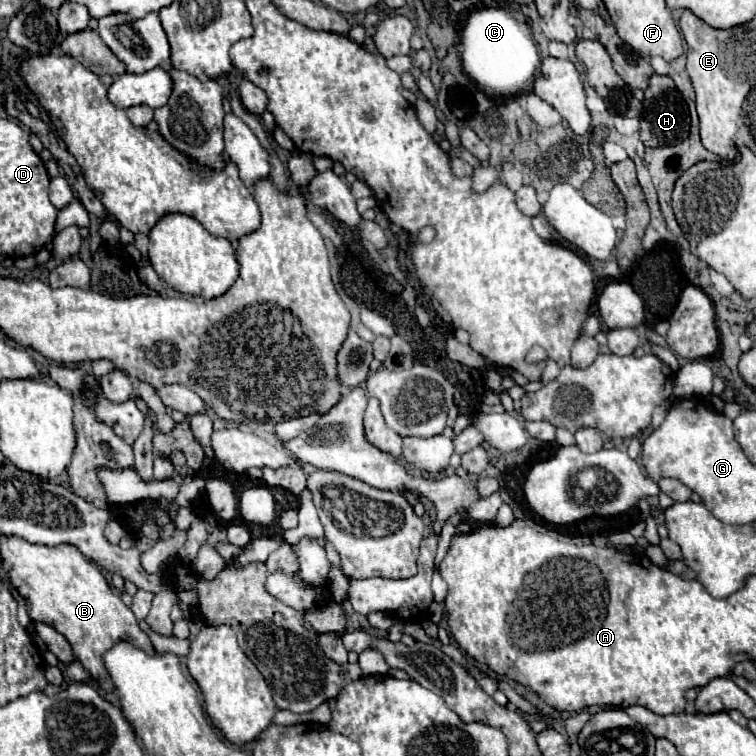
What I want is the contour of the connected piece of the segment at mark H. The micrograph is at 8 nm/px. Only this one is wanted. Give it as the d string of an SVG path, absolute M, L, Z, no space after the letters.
M652 74L650 84L644 90L642 116L640 116L640 140L644 142L644 146L672 146L682 142L688 136L688 130L690 130L690 114L682 94L674 86L674 80L668 76Z

